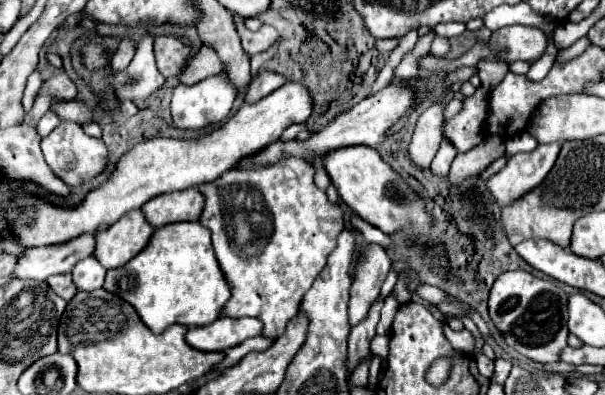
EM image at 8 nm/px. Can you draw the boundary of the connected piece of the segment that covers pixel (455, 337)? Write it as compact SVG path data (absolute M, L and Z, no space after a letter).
M432 309L432 315L444 323L444 335L446 335L446 339L452 343L452 347L462 349L464 353L474 353L474 343L476 343L476 341L474 341L474 335L472 335L468 329L462 329L462 331L452 331L452 329L448 327L446 319L444 319L438 311L434 311L434 309Z

